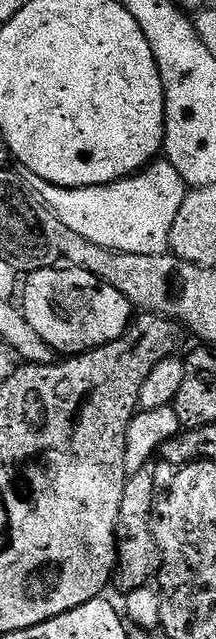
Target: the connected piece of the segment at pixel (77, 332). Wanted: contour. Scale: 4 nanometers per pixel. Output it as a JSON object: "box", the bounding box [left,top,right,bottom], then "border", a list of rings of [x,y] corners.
{"box":[21,269,133,357],"border":[[[41,269],[32,271],[26,276],[27,284],[22,284],[23,303],[21,310],[23,316],[41,333],[41,337],[63,357],[74,357],[82,355],[85,351],[95,351],[99,347],[104,347],[107,343],[112,343],[127,334],[132,326],[133,308],[130,301],[116,289],[111,283],[102,283],[93,273],[82,271],[81,269]]]}

